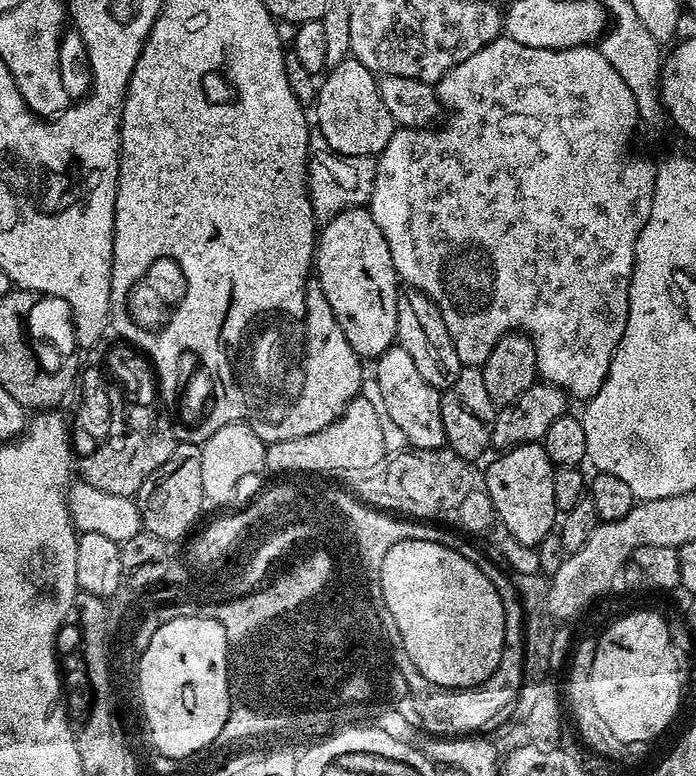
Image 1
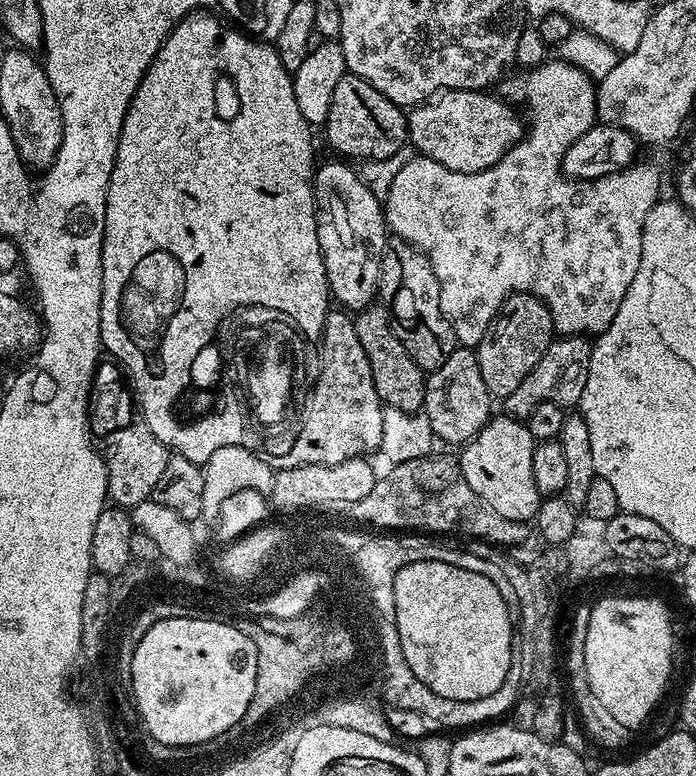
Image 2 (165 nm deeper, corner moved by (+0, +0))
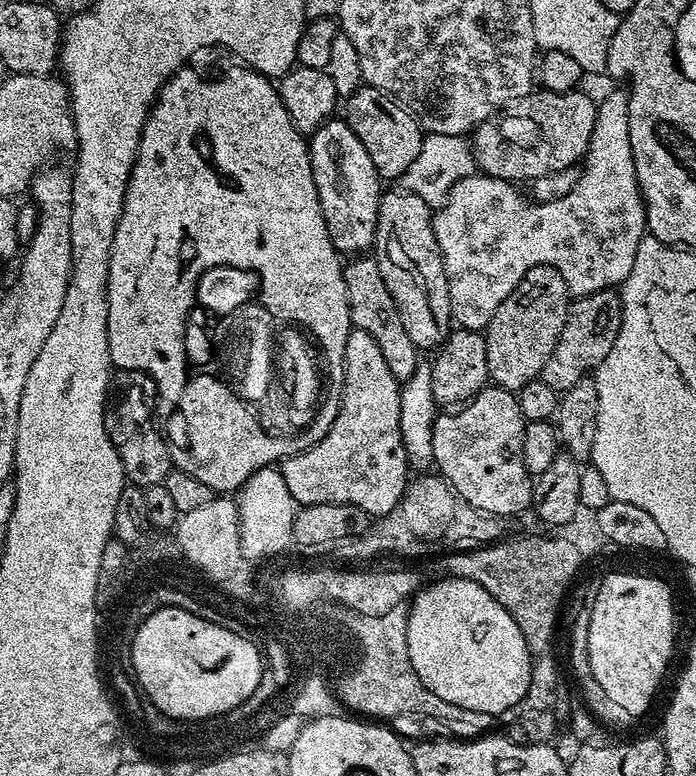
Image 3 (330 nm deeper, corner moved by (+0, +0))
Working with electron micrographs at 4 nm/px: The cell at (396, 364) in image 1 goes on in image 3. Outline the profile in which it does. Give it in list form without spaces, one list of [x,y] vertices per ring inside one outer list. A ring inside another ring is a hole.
[[[360,254],[344,264],[344,281],[346,282],[346,302],[350,306],[352,327],[366,330],[374,342],[378,342],[378,350],[382,350],[382,358],[390,374],[401,382],[410,378],[418,361],[418,349],[410,342],[410,334],[406,334],[406,326],[402,326],[402,314],[398,314],[398,306],[394,306],[394,298],[390,298],[390,290],[386,290],[386,282],[382,282],[382,270],[378,270],[375,259],[368,254]]]

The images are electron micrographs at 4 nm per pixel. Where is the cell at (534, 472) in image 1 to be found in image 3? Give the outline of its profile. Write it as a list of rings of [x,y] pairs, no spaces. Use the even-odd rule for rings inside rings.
[[[485,386],[467,404],[452,411],[441,411],[435,417],[431,463],[440,467],[437,468],[439,475],[463,500],[470,502],[470,506],[495,516],[516,516],[532,504],[534,480],[522,462],[525,423],[522,410],[518,410],[515,391]]]

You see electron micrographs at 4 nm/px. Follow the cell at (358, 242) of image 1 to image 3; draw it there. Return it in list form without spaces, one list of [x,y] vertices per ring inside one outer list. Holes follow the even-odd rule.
[[[330,118],[311,133],[308,153],[312,177],[332,245],[341,254],[364,254],[373,247],[376,239],[382,181],[376,173],[374,162],[370,162],[370,154],[366,154],[366,146],[358,142],[358,134],[350,130],[347,119],[336,119]]]

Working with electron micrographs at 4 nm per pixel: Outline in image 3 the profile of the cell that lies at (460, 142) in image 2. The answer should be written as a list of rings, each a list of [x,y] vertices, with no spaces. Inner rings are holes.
[[[533,90],[527,96],[512,100],[493,116],[488,116],[477,125],[470,136],[472,159],[483,175],[493,176],[499,180],[513,182],[530,182],[534,178],[542,178],[542,174],[554,174],[554,170],[566,170],[579,165],[588,151],[590,134],[594,130],[596,117],[595,99],[584,93],[584,90],[571,92],[545,92]]]

